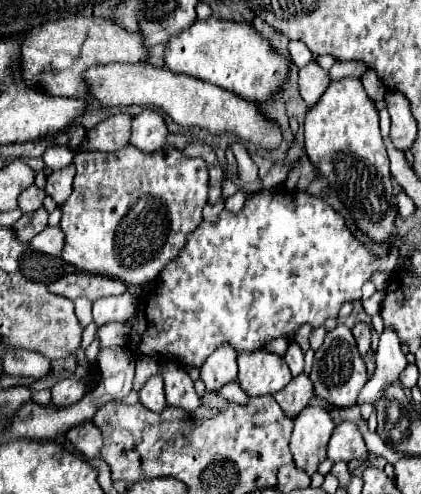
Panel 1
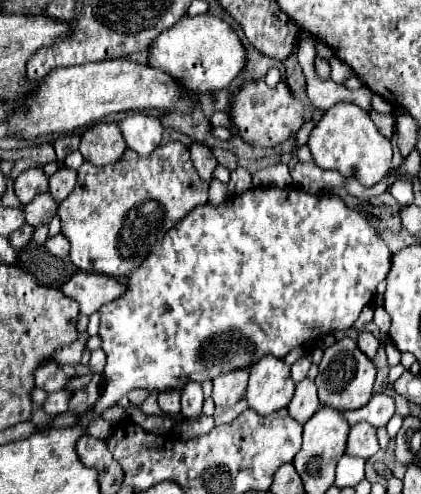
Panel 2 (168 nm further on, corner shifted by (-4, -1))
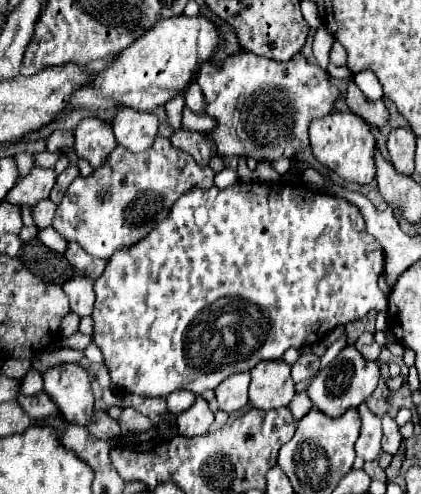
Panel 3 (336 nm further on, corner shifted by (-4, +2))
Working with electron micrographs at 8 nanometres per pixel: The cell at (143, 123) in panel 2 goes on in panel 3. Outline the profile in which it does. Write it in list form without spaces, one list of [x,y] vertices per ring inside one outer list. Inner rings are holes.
[[[121,108],[111,122],[117,142],[131,152],[145,152],[153,146],[159,130],[159,120],[151,112]]]

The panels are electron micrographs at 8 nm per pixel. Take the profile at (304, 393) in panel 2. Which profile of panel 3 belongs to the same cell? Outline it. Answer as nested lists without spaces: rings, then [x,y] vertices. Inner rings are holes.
[[[305,390],[303,392],[297,392],[295,398],[289,404],[289,410],[291,410],[291,414],[293,414],[295,420],[301,420],[311,408],[313,408],[313,404],[311,404],[311,398],[307,396]]]

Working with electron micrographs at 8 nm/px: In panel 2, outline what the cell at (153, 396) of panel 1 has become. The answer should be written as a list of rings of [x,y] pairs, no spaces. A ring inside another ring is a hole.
[[[167,391],[159,395],[159,407],[165,415],[181,413],[181,391]]]

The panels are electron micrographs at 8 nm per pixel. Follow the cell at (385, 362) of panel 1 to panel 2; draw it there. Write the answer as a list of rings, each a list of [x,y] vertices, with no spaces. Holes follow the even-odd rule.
[[[375,393],[365,407],[355,409],[355,411],[345,411],[343,415],[349,421],[349,425],[367,421],[375,427],[385,427],[389,423],[389,419],[393,417],[393,413],[395,413],[393,397],[387,397],[385,393]]]

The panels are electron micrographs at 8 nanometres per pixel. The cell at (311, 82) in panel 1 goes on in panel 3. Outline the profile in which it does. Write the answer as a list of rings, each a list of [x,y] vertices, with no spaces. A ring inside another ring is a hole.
[[[319,26],[319,30],[315,32],[315,38],[313,38],[313,56],[321,68],[329,66],[329,52],[331,52],[333,42],[335,42],[335,38],[331,38],[329,32],[323,26]]]

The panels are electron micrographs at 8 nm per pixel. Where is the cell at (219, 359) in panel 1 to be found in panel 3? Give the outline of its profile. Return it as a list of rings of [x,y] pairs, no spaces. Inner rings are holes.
[[[231,374],[223,384],[215,388],[219,410],[231,414],[241,410],[247,404],[247,388],[249,388],[249,374]]]

